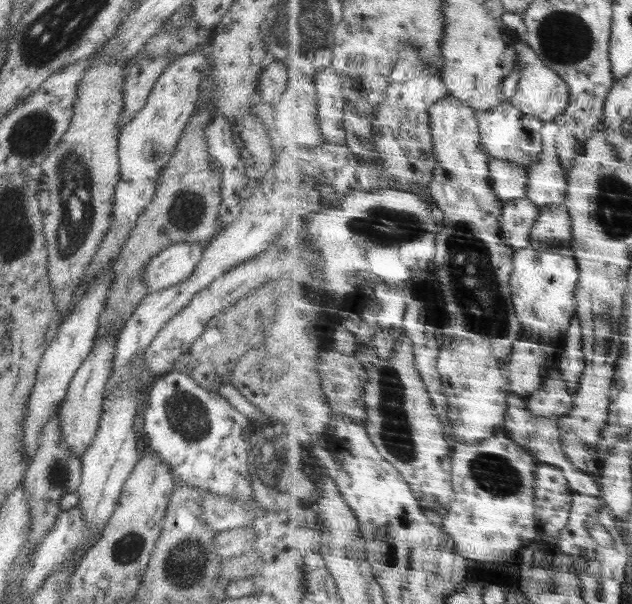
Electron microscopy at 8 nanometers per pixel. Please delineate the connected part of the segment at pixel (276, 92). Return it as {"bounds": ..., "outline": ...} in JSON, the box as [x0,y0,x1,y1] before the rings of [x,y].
{"bounds":[258,59,292,106],"outline":[[[269,59],[259,82],[258,100],[275,106],[281,100],[288,79],[291,78],[292,75],[287,73],[286,66],[281,61]]]}

